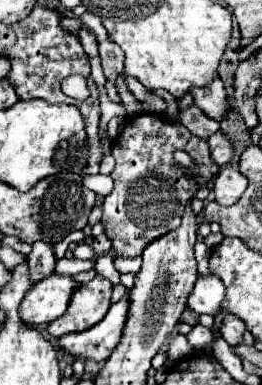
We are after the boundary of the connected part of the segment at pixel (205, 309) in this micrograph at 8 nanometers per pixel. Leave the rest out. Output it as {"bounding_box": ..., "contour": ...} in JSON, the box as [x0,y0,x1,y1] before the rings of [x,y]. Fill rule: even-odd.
{"bounding_box":[188,274,224,316],"contour":[[[214,274],[200,276],[196,280],[194,290],[188,296],[188,306],[198,314],[216,316],[220,312],[220,304],[224,300],[224,284]]]}

